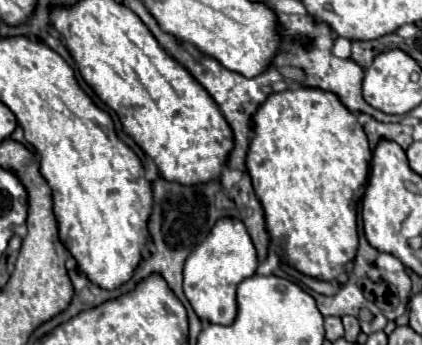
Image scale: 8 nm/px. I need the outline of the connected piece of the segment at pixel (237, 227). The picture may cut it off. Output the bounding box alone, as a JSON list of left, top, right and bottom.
[183,218,257,324]

